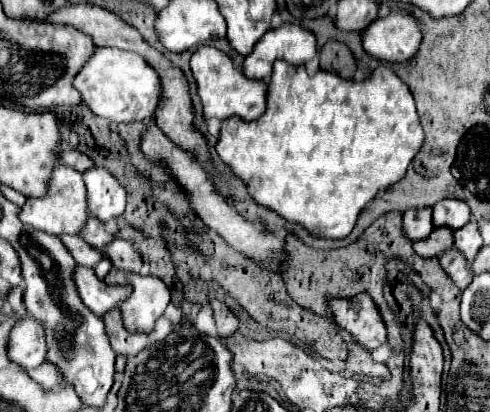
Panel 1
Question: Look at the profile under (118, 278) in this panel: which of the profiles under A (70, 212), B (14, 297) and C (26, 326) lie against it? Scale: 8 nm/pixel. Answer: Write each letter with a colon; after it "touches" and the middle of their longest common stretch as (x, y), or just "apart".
A: apart
B: apart
C: apart

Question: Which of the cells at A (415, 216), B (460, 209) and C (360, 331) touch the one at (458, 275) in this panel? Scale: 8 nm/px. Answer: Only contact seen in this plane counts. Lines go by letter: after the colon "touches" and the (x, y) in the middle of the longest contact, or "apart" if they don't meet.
A: apart
B: apart
C: apart

